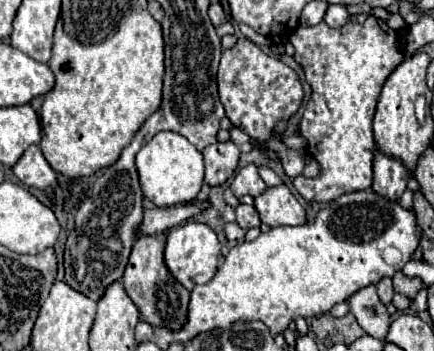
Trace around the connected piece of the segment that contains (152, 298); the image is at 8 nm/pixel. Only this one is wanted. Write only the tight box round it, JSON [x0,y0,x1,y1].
[123,236,189,332]

